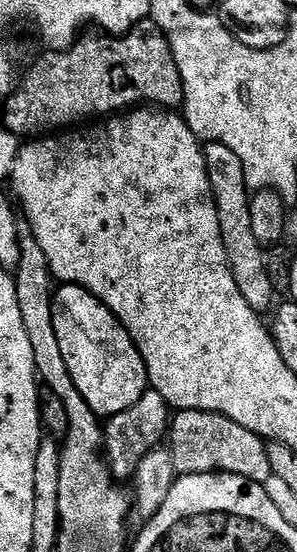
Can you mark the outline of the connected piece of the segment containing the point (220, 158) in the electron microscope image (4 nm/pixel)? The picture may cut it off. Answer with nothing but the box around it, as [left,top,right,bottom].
[204,141,276,315]

